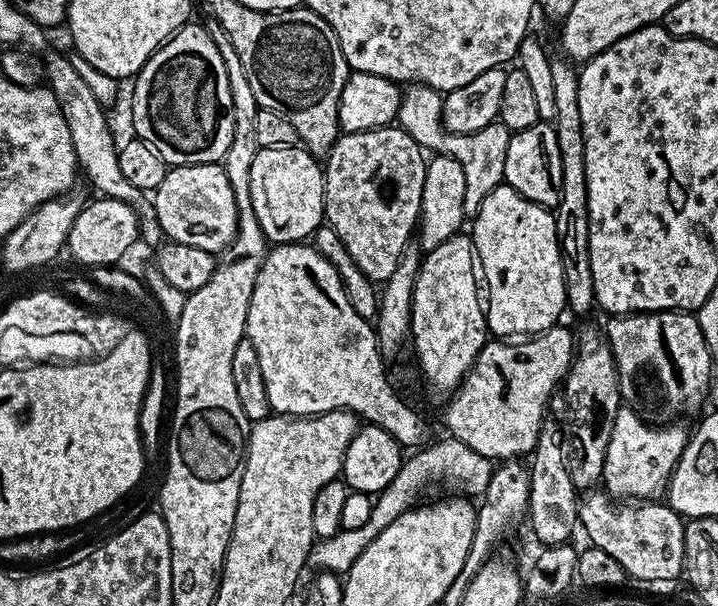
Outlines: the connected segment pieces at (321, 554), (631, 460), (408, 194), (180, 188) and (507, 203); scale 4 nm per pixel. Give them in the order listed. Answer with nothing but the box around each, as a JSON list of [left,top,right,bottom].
[[308,438,494,574],[602,406,689,502],[324,126,426,282],[152,163,237,255],[471,183,566,338]]

